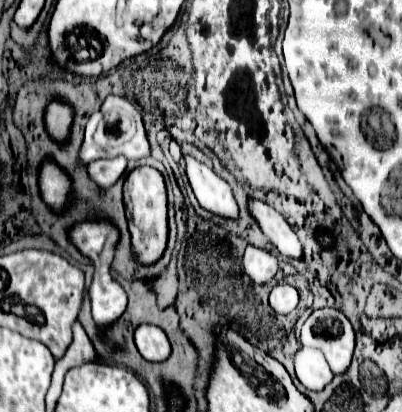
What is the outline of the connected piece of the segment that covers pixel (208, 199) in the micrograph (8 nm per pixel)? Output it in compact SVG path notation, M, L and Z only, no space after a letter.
M186 155L186 173L202 209L224 219L238 219L238 203L232 187L222 177L190 155Z

